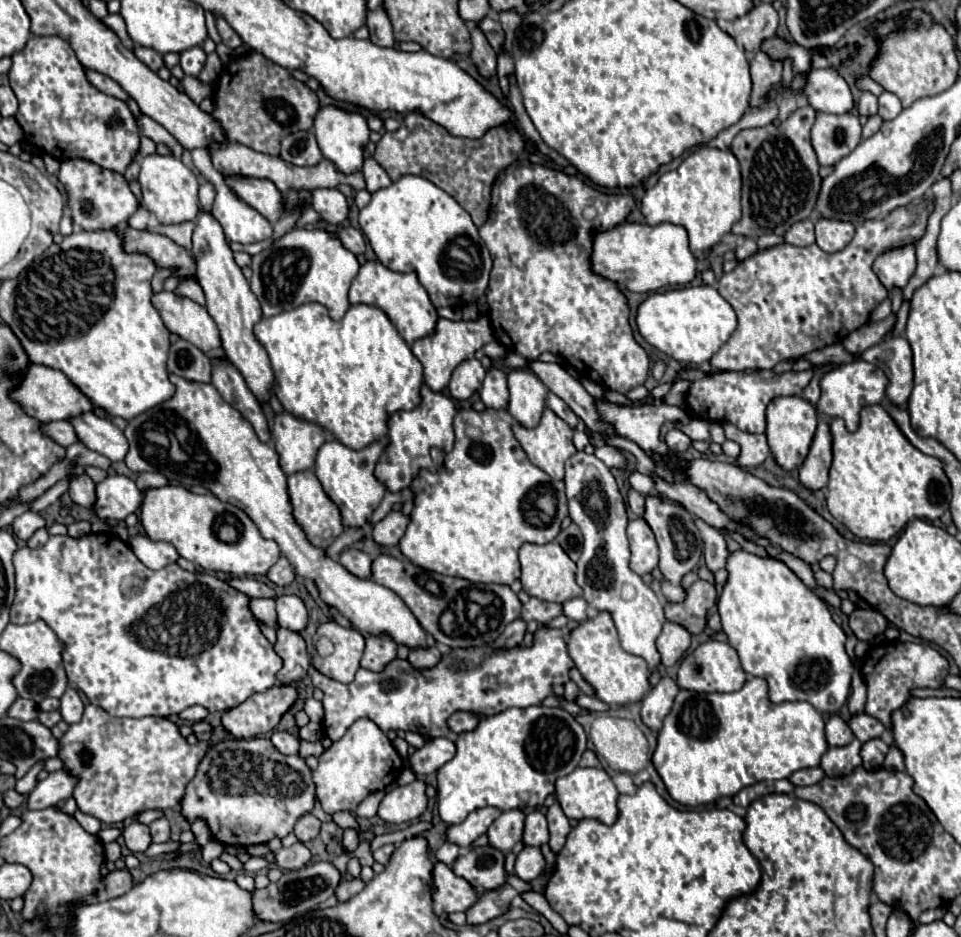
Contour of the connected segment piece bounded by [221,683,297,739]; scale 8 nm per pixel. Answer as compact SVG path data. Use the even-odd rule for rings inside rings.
M273 685L267 691L253 693L237 707L223 713L221 723L227 733L237 739L251 739L269 733L281 721L281 717L297 701L297 689L293 685Z

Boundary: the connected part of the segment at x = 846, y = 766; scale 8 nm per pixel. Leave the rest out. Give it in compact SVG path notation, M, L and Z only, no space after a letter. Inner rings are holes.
M853 739L845 747L829 747L827 753L821 757L821 769L829 777L841 777L845 773L851 773L857 765L861 765L859 757L861 741Z

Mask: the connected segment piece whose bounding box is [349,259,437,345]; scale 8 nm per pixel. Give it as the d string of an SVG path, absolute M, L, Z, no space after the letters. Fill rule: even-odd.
M377 259L365 261L361 265L361 269L359 269L359 273L353 279L351 289L349 289L349 303L351 305L367 303L367 305L375 305L375 307L383 309L387 313L387 317L391 319L391 323L397 327L399 335L409 345L413 341L433 333L435 323L437 323L437 311L435 311L433 303L429 301L429 295L427 295L425 287L419 283L417 273L397 273L397 271L391 271Z

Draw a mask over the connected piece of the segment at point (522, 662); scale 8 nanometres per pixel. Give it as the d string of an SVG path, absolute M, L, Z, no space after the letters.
M539 625L533 635L533 645L517 645L511 649L495 649L491 645L481 647L457 647L451 653L443 655L441 661L431 669L415 669L407 659L393 659L383 671L369 671L359 669L353 683L339 683L335 679L329 679L321 673L313 675L315 687L323 689L323 729L331 737L331 741L337 741L345 735L345 731L357 721L357 719L371 719L379 725L383 733L387 731L415 731L423 735L425 739L433 737L451 737L451 729L447 725L449 717L457 711L467 711L477 717L489 717L495 713L501 713L509 707L531 707L541 705L547 697L553 695L555 687L563 687L567 681L571 681L569 671L573 669L573 661L567 655L565 647L565 635L561 629L553 629L547 625Z

